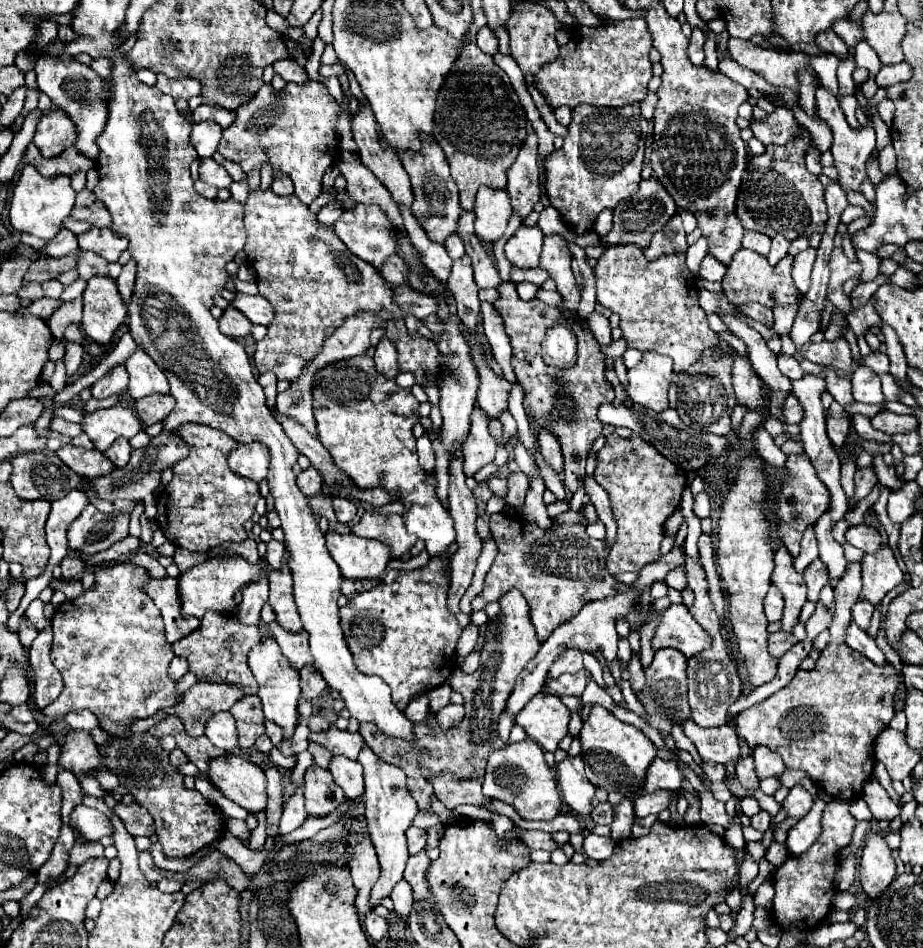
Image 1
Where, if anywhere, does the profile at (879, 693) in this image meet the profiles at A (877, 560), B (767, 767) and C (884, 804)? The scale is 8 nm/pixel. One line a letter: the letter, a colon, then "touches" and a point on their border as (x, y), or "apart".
A: touches (861, 581)
B: touches (773, 752)
C: touches (863, 785)

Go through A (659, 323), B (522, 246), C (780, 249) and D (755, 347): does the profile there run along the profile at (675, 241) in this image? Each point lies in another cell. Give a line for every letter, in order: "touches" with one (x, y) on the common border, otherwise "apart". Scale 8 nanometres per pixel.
A: touches (660, 256)
B: apart
C: apart
D: apart

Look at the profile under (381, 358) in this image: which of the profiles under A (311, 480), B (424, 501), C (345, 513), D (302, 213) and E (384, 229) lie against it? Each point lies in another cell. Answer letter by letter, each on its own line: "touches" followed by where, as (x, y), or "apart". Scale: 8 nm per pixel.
A: apart
B: touches (380, 372)
C: apart
D: touches (396, 351)
E: apart

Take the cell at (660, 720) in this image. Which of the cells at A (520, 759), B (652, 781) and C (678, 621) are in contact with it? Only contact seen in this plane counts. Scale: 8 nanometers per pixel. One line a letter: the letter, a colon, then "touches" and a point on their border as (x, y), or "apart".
A: apart
B: apart
C: touches (674, 649)

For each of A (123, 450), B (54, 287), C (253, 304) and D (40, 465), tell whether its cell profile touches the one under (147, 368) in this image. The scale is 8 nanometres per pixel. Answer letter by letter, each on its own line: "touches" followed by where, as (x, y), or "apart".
A: apart
B: apart
C: apart
D: apart

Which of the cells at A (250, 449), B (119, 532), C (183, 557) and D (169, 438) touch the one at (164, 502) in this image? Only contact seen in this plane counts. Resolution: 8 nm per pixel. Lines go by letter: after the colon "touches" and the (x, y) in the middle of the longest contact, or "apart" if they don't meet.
A: touches (237, 473)
B: apart
C: touches (184, 548)
D: touches (186, 445)

